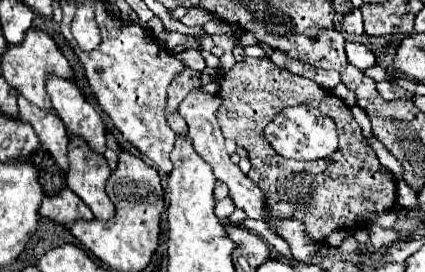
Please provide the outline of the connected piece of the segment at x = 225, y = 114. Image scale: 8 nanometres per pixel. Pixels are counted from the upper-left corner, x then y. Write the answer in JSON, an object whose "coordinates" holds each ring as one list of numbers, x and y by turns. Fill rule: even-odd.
{"coordinates":[[246,57,242,63,236,63,236,67,228,73,220,71,216,83,220,87,220,97,222,97,222,107,218,109,218,123,222,127,222,135,226,139,234,139,238,145,242,145,248,151,248,159,252,163,248,179,252,183,256,183,258,187,262,187,262,191,266,195,266,219,268,221,270,219,298,219,304,223,306,235,312,241,324,243,324,239,332,231,342,229,342,231,354,233,354,231,366,227,368,223,372,223,372,219,376,219,378,215,394,209,396,179,388,169,384,169,380,165,378,155,374,153,374,149,368,145,366,137,362,135,362,129,356,123,356,119,352,117,350,107,340,97,322,89,312,79,306,79,306,77,300,77,300,75,294,75,290,71,276,67,268,59,252,59,252,57],[288,105,310,105,310,107,316,107,318,111,322,111,324,115,332,117,338,127,338,133,340,133,338,151,320,161,292,161,292,159,282,159,280,155,276,155,274,149,270,147,268,139,264,137,264,127]]}

